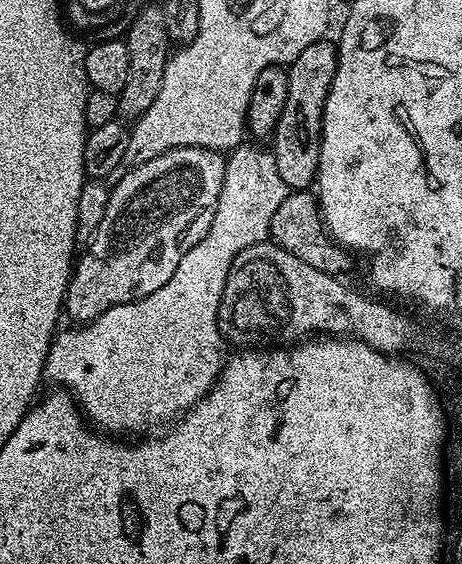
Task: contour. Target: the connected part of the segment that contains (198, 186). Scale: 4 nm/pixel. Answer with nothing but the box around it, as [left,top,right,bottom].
[64,146,227,324]

